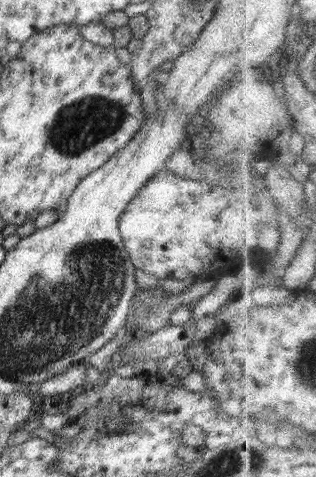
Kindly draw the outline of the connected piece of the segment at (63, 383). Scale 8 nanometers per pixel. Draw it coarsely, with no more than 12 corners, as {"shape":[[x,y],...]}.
{"shape":[[86,365],[66,372],[32,388],[38,400],[80,391],[87,386]]}

